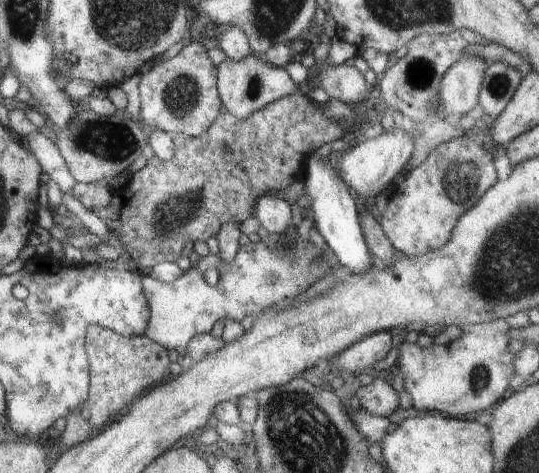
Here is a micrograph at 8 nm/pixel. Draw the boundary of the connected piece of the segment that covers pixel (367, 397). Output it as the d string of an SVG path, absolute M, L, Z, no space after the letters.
M376 377L372 383L361 386L356 392L361 408L371 415L387 418L399 408L399 395L385 379Z

